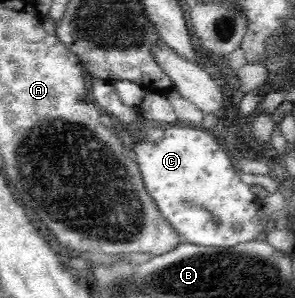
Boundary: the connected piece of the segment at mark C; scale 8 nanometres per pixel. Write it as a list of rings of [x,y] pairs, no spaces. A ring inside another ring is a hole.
[[[187,124],[174,125],[167,128],[159,142],[140,141],[131,147],[141,170],[146,189],[156,201],[160,212],[168,222],[184,236],[184,243],[190,243],[206,248],[229,248],[247,242],[263,240],[266,232],[270,232],[275,224],[269,218],[262,216],[263,203],[261,195],[256,195],[240,179],[241,171],[234,169],[225,145],[220,142],[213,132],[203,128],[195,128]],[[233,225],[242,226],[241,231],[234,231]]]

